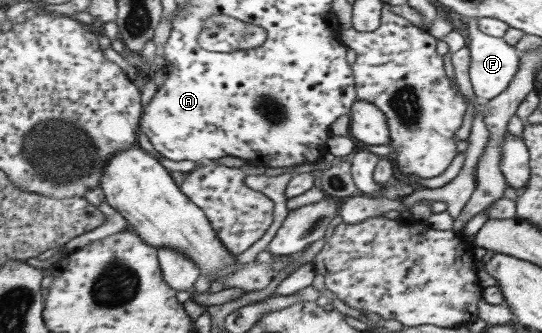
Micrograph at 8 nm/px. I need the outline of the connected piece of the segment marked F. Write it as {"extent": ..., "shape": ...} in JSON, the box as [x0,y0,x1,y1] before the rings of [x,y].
{"extent":[466,18,520,101],"shape":[[[467,18],[469,43],[466,47],[470,54],[468,75],[473,94],[481,101],[488,101],[510,85],[518,69],[520,54],[514,45],[507,44],[502,38],[483,34],[478,29],[477,19]]]}

